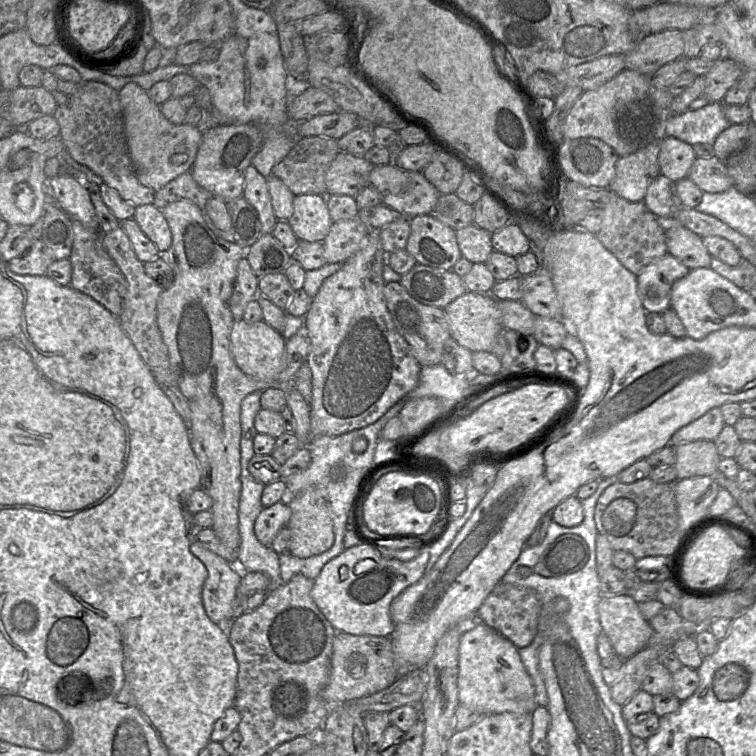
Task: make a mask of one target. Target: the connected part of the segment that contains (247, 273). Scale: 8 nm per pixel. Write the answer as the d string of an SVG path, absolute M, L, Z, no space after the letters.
M247 258L240 259L237 266L237 276L229 308L235 321L242 320L247 304L257 298L259 278L254 274Z

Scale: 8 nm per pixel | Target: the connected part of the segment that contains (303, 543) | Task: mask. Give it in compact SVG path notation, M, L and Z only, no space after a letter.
M325 487L309 488L300 494L285 492L281 502L288 504L291 517L286 525L290 531L287 552L299 558L308 558L329 550L334 543L333 521L328 493Z

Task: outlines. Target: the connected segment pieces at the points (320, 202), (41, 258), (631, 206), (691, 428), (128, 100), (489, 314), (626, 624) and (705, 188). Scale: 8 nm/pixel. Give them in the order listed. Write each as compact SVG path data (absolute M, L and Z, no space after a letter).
M319 194L295 196L293 214L287 221L299 240L323 242L333 224L326 196Z
M35 239L29 250L21 257L7 262L8 268L18 275L45 275L49 265L54 262L49 250L40 239Z
M614 194L603 211L602 225L596 236L631 273L639 274L644 267L668 253L665 230L643 201L630 202Z
M713 408L703 416L677 430L671 437L672 446L697 440L715 441L725 426L721 409Z
M127 83L118 91L118 97L122 108L127 152L140 183L156 191L190 171L203 130L187 123L175 125L168 121L161 113L160 105L135 83Z
M467 291L447 305L444 311L448 318L451 338L472 353L478 351L490 352L495 339L504 331L498 300L491 294Z
M628 592L602 595L598 614L604 634L623 660L647 647L655 632Z
M716 156L697 157L689 172L691 179L702 192L721 193L733 187L724 161Z

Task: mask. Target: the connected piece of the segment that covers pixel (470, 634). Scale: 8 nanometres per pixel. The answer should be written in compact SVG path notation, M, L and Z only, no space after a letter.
M483 622L464 623L466 630L460 638L458 649L458 699L464 705L481 715L511 712L532 713L537 707L535 688L525 669L517 648Z

